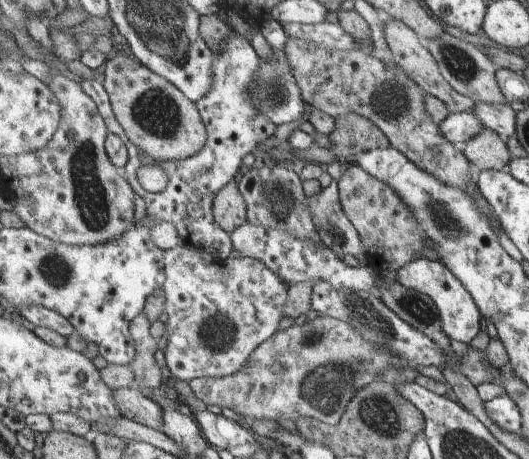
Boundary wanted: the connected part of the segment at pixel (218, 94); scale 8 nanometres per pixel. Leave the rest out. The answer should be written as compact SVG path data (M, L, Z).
M232 30L224 45L215 51L214 83L211 90L196 102L204 123L207 125L207 144L194 157L157 163L168 172L169 177L166 189L157 192L148 191L142 185L138 172L148 161L146 153L127 137L124 128L112 111L112 103L110 103L110 97L108 97L108 91L104 89L104 85L96 80L81 82L84 91L99 105L100 113L104 116L110 133L119 135L128 146L130 157L123 172L131 182L135 193L144 199L146 213L158 218L159 221L168 221L176 225L181 242L201 247L221 259L228 259L235 247L231 235L224 231L215 220L213 212L215 195L225 185L228 185L236 177L236 174L245 169L242 159L252 150L257 150L262 141L276 133L276 125L255 107L251 99L254 75L255 71L259 70L259 65L260 58L256 55L256 49L252 47L250 40L248 41L238 31Z

